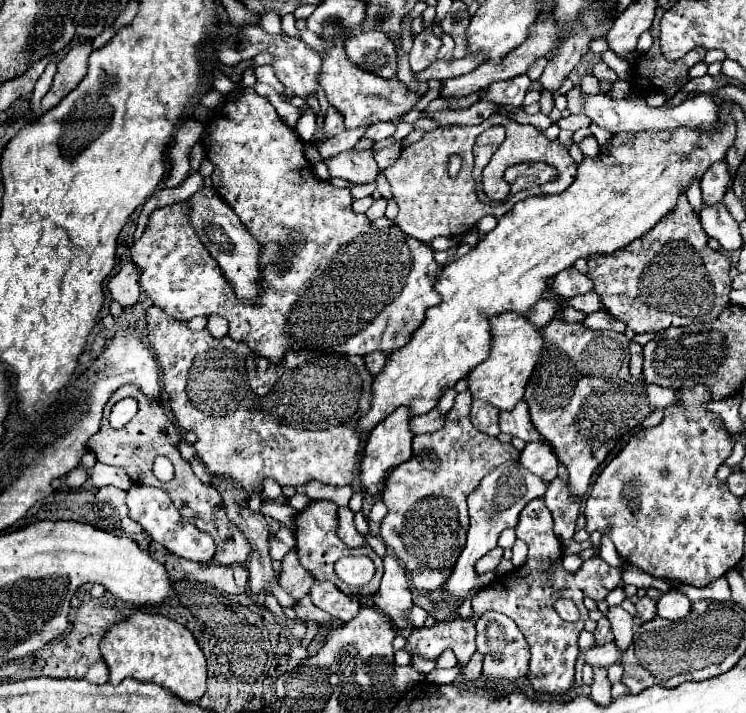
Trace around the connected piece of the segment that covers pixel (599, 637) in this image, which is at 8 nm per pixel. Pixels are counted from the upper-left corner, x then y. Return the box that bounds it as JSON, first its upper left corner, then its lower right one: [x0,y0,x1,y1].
[594,617,614,645]

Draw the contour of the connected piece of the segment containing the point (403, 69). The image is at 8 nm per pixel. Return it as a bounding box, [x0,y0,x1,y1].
[396,57,414,83]

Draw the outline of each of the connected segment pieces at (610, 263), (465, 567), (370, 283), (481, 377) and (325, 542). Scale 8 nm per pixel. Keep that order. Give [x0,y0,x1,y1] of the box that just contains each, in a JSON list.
[[588,195,730,333],[444,461,546,603],[132,89,442,361],[468,311,544,411],[296,501,382,597]]

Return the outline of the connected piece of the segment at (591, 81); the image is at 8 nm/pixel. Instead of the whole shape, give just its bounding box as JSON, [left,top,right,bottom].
[580,75,600,95]

